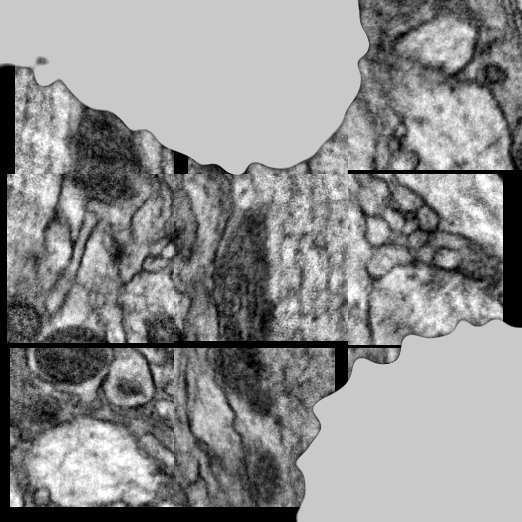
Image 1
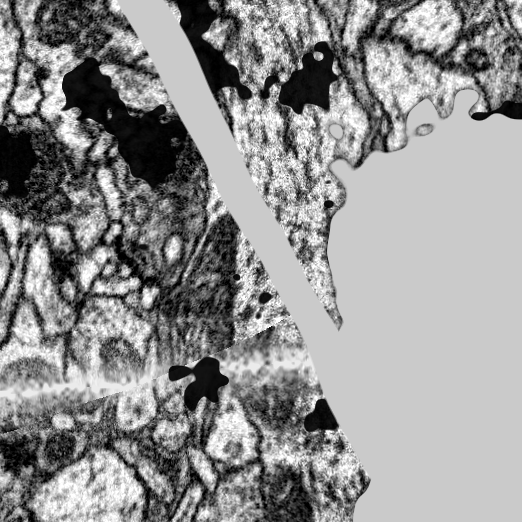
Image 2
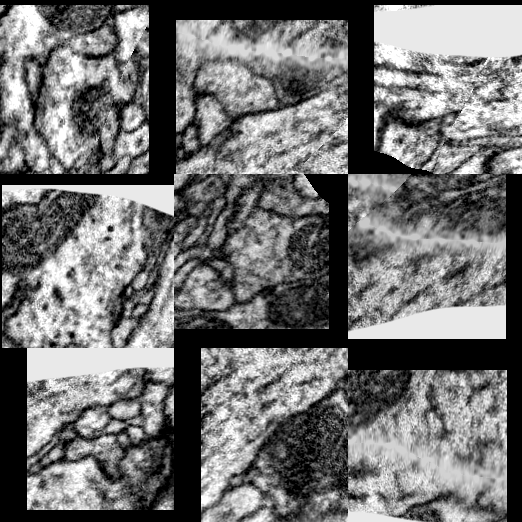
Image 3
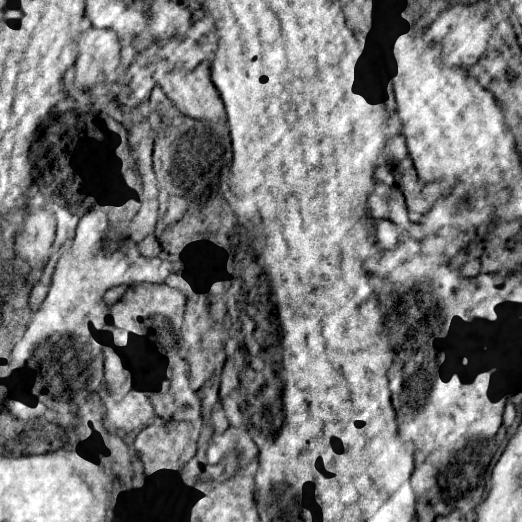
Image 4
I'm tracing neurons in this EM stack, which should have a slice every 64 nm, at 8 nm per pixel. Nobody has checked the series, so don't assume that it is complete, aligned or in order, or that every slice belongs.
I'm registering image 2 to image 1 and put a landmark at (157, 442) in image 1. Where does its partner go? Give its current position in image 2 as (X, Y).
(153, 465)

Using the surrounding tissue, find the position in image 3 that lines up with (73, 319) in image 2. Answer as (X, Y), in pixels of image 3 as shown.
(35, 78)

